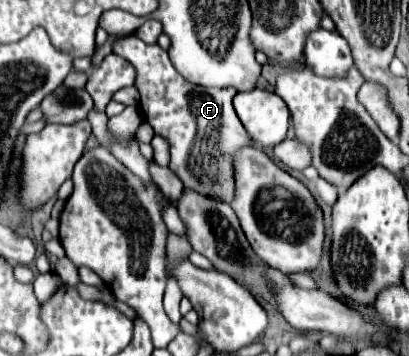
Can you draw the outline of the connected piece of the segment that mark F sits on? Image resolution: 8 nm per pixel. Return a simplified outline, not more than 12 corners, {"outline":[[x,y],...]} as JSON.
{"outline":[[136,35],[140,109],[184,187],[232,203],[232,155],[254,145],[236,89],[188,83]]}

